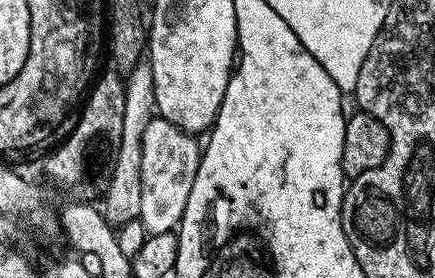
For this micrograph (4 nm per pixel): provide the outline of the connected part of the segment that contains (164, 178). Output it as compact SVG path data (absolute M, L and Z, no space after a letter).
M152 116L145 128L143 137L143 159L141 160L141 180L143 191L141 192L141 212L138 219L143 222L147 234L160 234L172 232L178 227L181 216L185 212L185 204L189 204L189 192L193 192L193 180L197 176L201 146L196 135L187 134L181 128L177 128L169 120L158 116Z

